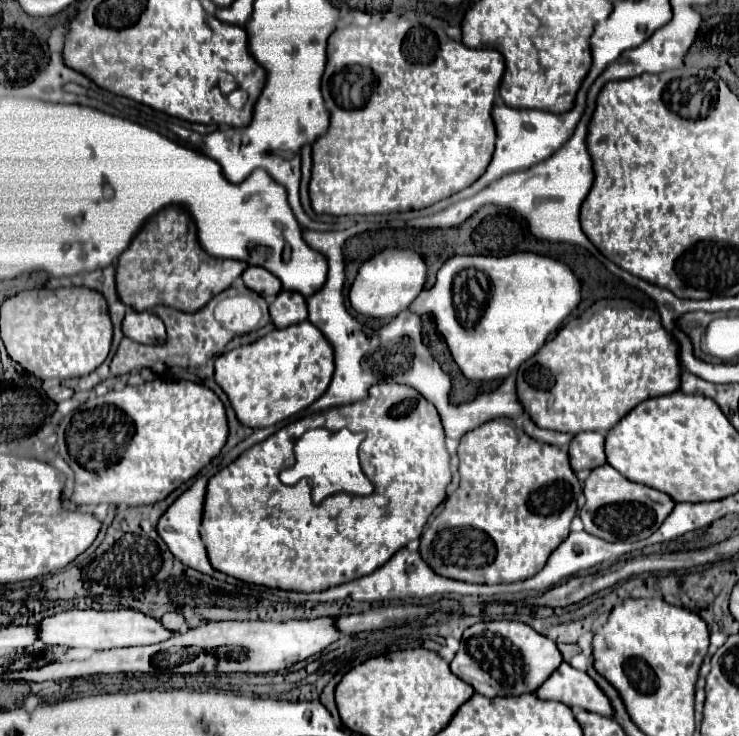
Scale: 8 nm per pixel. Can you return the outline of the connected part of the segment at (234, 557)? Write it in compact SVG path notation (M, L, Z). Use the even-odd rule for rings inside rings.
M379 382L369 388L369 396L365 400L307 414L287 424L267 440L245 450L233 464L209 480L203 522L203 538L209 546L209 560L219 572L245 582L281 590L321 592L325 588L375 572L397 550L407 546L407 542L419 538L433 510L445 500L445 488L449 482L449 452L445 448L445 430L437 408L433 408L431 402L411 386ZM321 426L329 430L347 428L351 432L367 434L367 440L363 440L359 448L359 458L363 472L375 486L371 496L335 494L333 498L327 498L325 504L315 504L311 490L301 490L301 482L293 486L281 484L279 472L293 464L293 438L299 438L299 434Z

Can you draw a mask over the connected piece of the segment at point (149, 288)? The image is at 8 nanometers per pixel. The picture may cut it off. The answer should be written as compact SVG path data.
M171 204L151 216L143 230L133 238L131 246L119 256L115 280L119 298L137 312L159 304L181 312L197 312L213 296L227 290L233 280L245 272L245 268L247 264L241 260L209 256L197 240L197 226L189 212L183 206Z

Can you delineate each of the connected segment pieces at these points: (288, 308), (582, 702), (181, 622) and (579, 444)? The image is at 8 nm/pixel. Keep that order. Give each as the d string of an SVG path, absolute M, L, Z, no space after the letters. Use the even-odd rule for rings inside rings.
M281 290L277 300L269 306L269 312L277 328L287 328L307 320L307 300L295 290Z
M563 662L537 690L537 696L543 700L559 700L567 706L581 706L589 712L601 716L613 716L615 710L605 696L605 692L597 686L597 682L571 664Z
M167 612L167 614L161 618L163 626L165 626L165 620L167 620L167 624L175 624L175 628L179 628L177 632L185 632L185 630L187 630L187 622L185 622L185 616L183 616L181 612Z
M585 432L577 434L569 446L569 458L573 468L579 470L593 470L607 462L605 458L605 436L599 432Z

